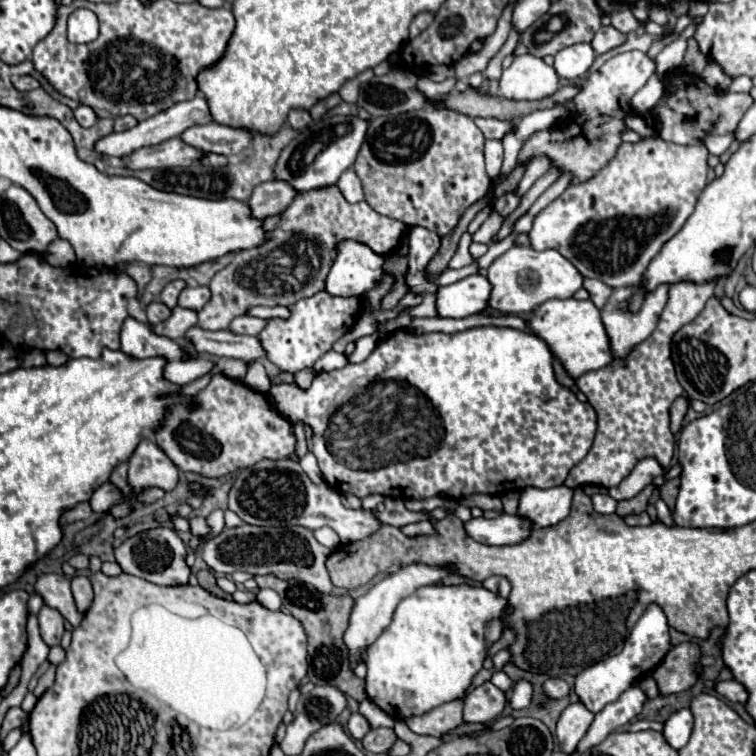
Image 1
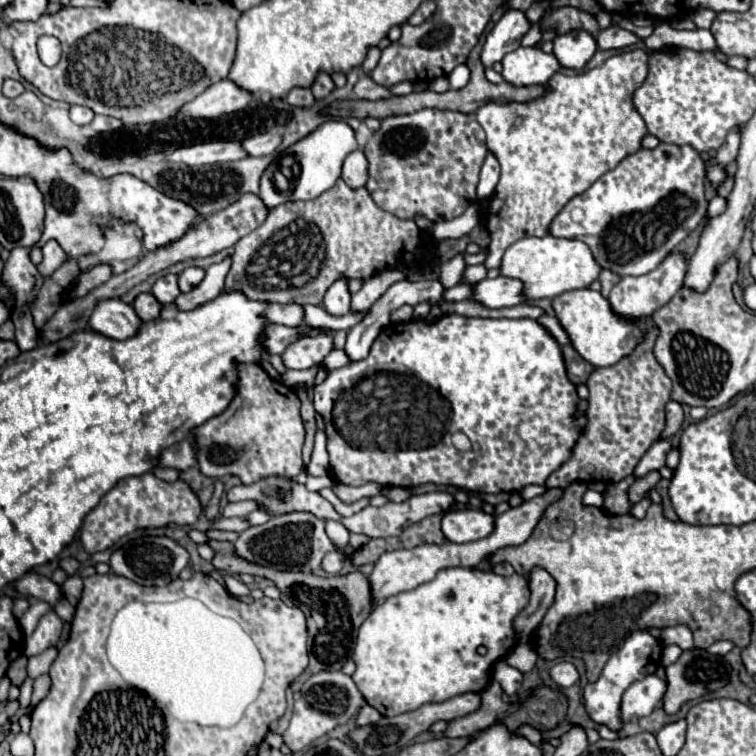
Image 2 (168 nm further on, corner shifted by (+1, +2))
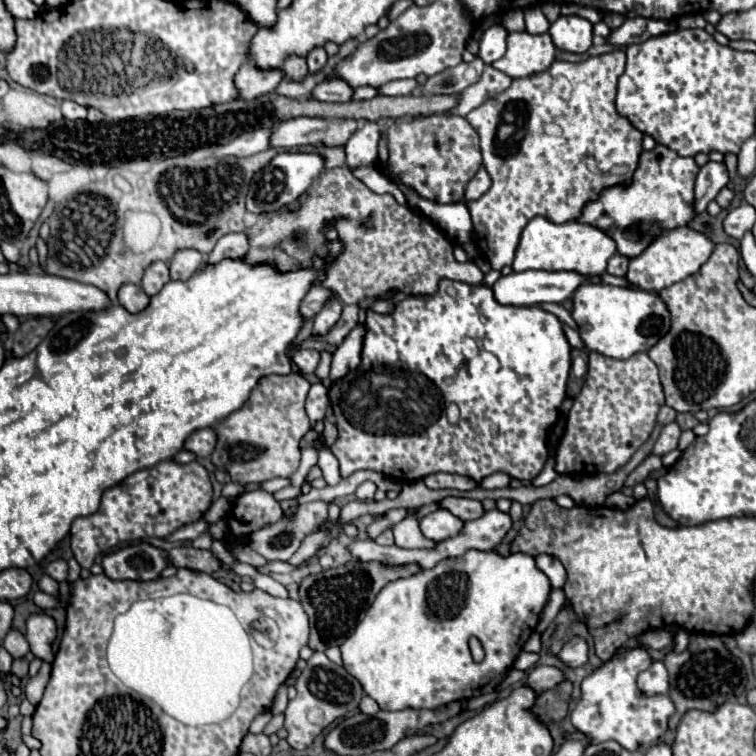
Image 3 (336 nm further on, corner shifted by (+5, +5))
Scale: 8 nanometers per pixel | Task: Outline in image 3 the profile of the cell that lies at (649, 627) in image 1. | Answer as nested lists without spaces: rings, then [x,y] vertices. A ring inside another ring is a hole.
[[[643,648],[623,650],[581,682],[581,700],[571,712],[571,724],[589,738],[589,744],[615,740],[635,752],[641,746],[655,744],[667,732],[667,720],[675,714],[671,698],[667,694],[647,696],[637,688],[639,672],[647,670],[651,662],[651,656]]]

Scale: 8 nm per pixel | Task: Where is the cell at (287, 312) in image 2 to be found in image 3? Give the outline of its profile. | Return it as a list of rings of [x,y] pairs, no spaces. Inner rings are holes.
[[[313,286],[309,290],[309,294],[305,296],[305,300],[301,302],[301,314],[305,318],[313,318],[331,298],[339,298],[335,292],[331,292],[329,288],[323,286]]]

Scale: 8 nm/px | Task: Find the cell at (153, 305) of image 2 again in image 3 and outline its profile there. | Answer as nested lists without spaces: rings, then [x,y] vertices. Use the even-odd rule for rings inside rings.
[[[125,284],[119,290],[119,304],[129,312],[141,312],[149,304],[149,296],[137,284]]]

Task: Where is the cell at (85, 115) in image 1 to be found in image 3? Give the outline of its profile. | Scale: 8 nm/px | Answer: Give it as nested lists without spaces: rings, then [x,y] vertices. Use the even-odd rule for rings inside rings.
[[[71,100],[61,102],[61,112],[69,120],[85,120],[87,118],[87,108],[77,102],[71,102]]]

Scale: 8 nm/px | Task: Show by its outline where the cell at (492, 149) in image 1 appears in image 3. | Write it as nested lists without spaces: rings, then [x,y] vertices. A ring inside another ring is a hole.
[[[481,168],[471,180],[469,180],[469,184],[467,184],[467,188],[465,188],[465,196],[463,196],[463,200],[461,202],[473,202],[473,200],[477,200],[477,198],[481,198],[481,194],[485,194],[485,190],[489,190],[489,186],[491,186],[491,178],[489,178],[489,174],[485,172],[485,168]]]

